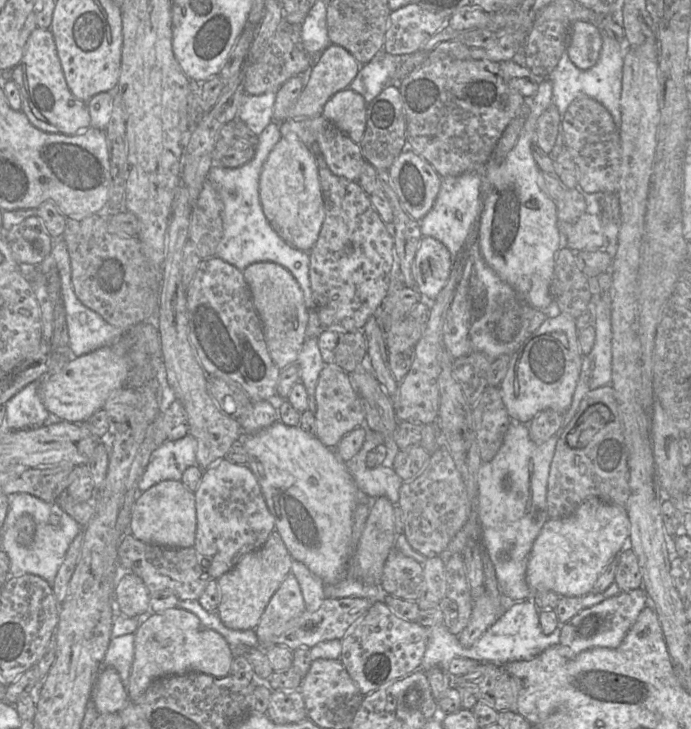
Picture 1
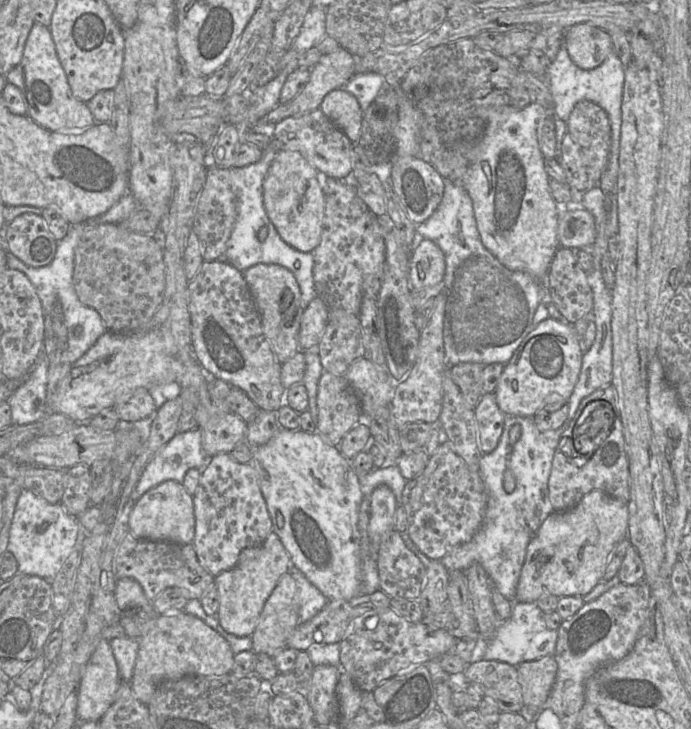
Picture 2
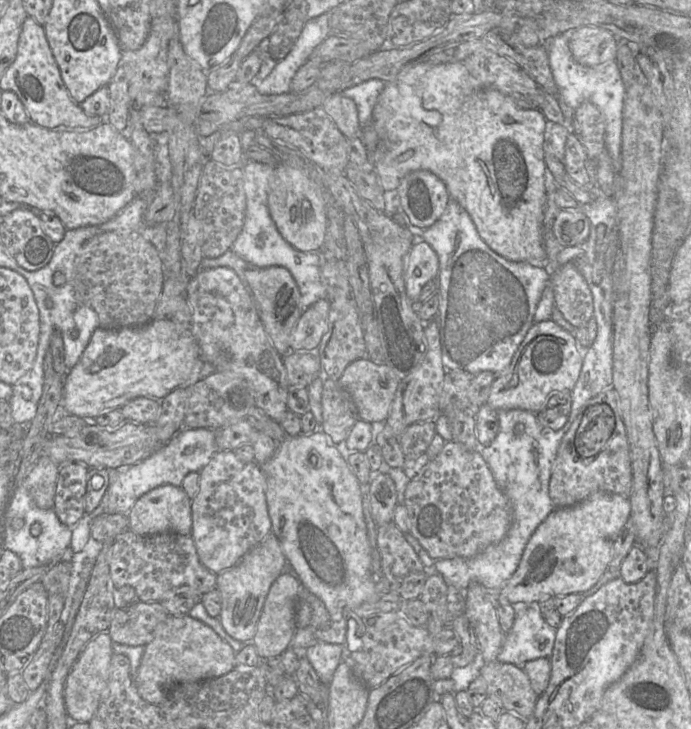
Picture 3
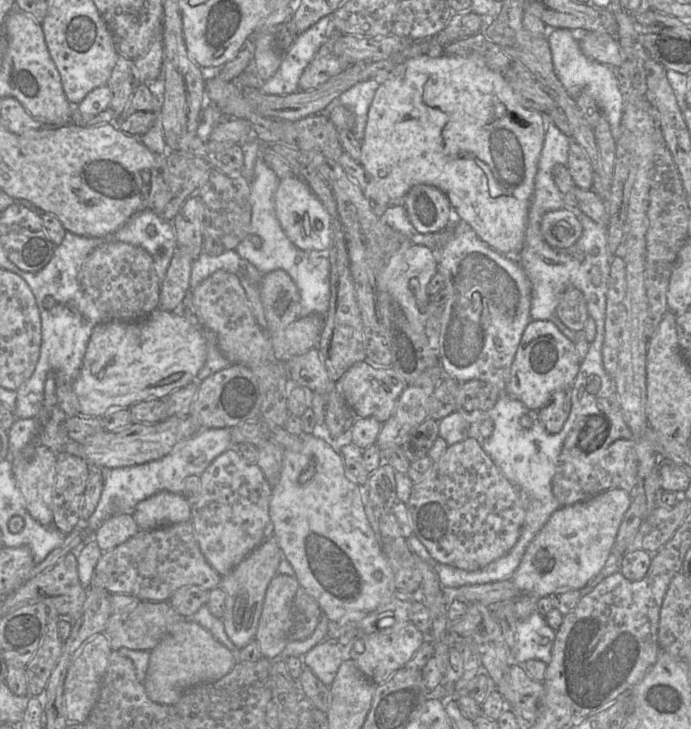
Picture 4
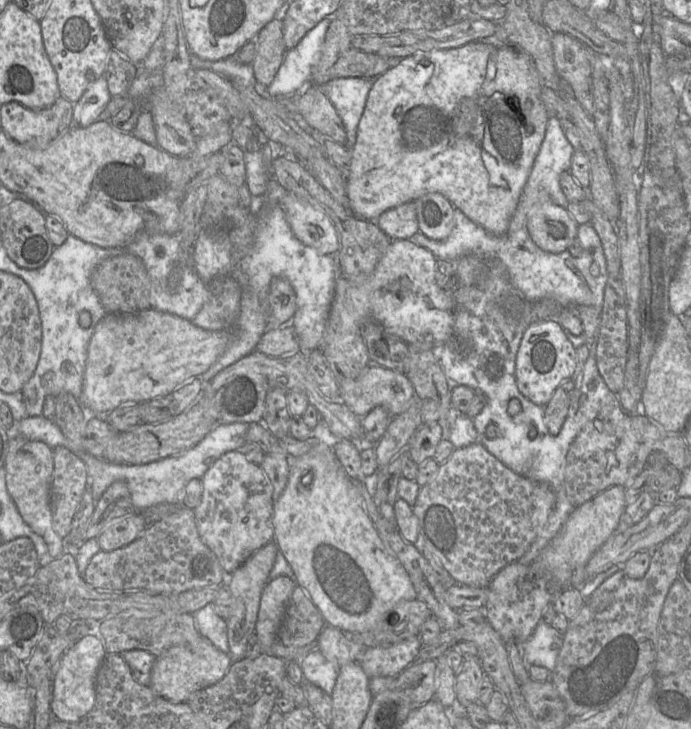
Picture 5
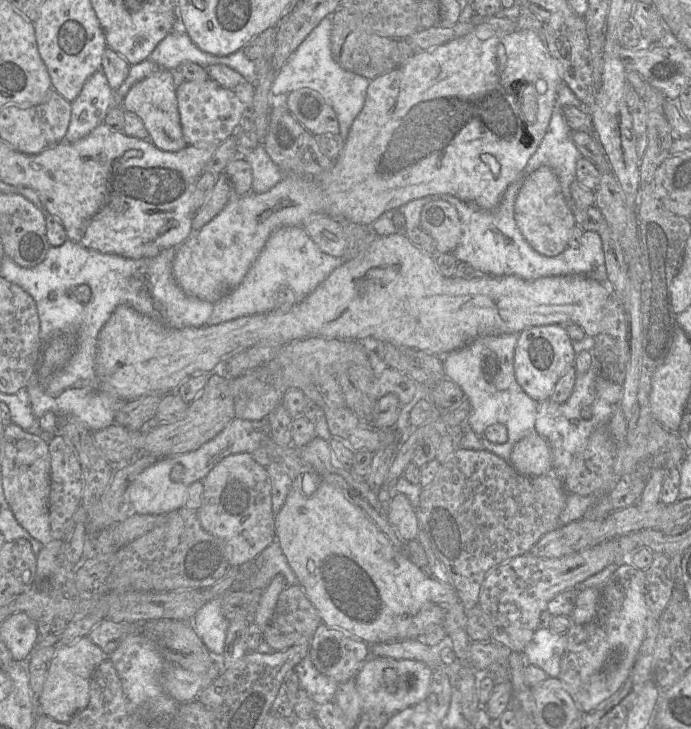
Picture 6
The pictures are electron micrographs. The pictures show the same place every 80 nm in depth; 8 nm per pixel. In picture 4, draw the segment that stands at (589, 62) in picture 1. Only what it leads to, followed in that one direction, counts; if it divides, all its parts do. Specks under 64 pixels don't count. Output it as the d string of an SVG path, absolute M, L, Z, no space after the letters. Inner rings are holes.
M586 31L579 33L578 42L582 52L590 59L618 68L623 62L623 53L617 40L604 33Z

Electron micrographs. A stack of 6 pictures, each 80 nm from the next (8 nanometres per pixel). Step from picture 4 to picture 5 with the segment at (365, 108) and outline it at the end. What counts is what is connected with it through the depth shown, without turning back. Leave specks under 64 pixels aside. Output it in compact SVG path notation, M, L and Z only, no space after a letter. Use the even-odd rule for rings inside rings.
M341 77L330 80L324 85L317 86L320 87L322 92L330 100L343 122L347 135L346 142L343 146L349 151L351 151L356 142L358 124L365 108L368 93L372 87L372 81L372 79L361 77Z

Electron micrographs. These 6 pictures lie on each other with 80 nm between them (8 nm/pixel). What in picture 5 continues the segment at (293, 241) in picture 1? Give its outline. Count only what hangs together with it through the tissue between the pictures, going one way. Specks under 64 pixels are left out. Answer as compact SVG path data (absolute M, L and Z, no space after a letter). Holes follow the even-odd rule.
M288 191L280 199L280 207L294 236L300 242L325 255L337 254L339 249L337 230L324 212Z

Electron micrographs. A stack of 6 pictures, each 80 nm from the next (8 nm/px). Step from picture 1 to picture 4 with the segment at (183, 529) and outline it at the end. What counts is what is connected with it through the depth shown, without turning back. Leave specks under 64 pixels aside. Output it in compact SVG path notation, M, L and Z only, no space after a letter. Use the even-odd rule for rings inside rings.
M161 491L140 501L132 515L139 530L153 530L191 520L191 506L182 494Z

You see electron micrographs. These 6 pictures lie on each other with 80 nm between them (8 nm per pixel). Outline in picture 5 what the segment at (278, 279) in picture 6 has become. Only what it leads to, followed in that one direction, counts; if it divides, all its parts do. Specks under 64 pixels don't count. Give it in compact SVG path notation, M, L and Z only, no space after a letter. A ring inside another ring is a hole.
M272 177L268 184L267 190L262 196L255 197L253 214L255 216L254 242L249 251L243 256L239 263L239 269L246 278L246 286L241 290L240 312L234 325L228 325L223 320L217 319L215 308L212 308L211 302L206 302L203 308L193 319L196 326L209 331L218 331L228 328L231 329L232 339L226 350L219 356L216 362L200 378L204 384L208 383L217 373L224 368L234 364L239 359L247 356L256 348L262 334L270 326L269 312L269 287L274 277L282 277L289 281L296 294L296 313L291 321L299 343L299 351L306 356L314 349L321 349L322 340L327 328L330 307L335 292L336 279L336 258L334 255L325 255L300 242L293 234L283 209L280 207L280 199L287 191Z

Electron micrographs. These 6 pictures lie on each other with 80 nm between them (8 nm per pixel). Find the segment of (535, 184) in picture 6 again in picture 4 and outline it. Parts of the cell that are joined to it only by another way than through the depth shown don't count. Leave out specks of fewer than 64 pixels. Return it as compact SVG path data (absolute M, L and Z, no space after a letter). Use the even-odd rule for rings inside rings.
M559 209L546 212L540 224L545 242L554 249L568 249L581 237L582 224L572 212Z

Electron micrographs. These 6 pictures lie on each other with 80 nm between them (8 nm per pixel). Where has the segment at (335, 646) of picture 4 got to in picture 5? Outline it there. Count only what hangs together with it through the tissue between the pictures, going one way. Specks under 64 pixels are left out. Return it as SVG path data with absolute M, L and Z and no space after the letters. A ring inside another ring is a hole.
M314 649L299 661L303 681L308 681L331 695L340 667L328 661L319 649Z

